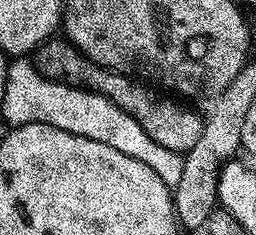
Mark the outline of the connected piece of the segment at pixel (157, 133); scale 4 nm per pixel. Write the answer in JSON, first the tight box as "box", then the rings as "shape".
{"box":[33,37,204,155],"shape":[[[66,37],[48,38],[34,51],[33,61],[49,80],[57,80],[61,84],[69,84],[82,90],[91,90],[94,94],[113,100],[117,108],[129,112],[129,116],[133,116],[133,120],[137,120],[137,124],[141,124],[141,128],[145,128],[145,132],[149,132],[149,136],[153,136],[153,140],[157,140],[157,144],[162,144],[164,148],[184,155],[201,137],[204,119],[200,116],[198,118],[187,107],[190,105],[174,97],[164,96],[158,89],[152,88],[142,80],[132,78],[130,74],[119,74],[116,70],[89,60],[89,56],[82,54]]]}

